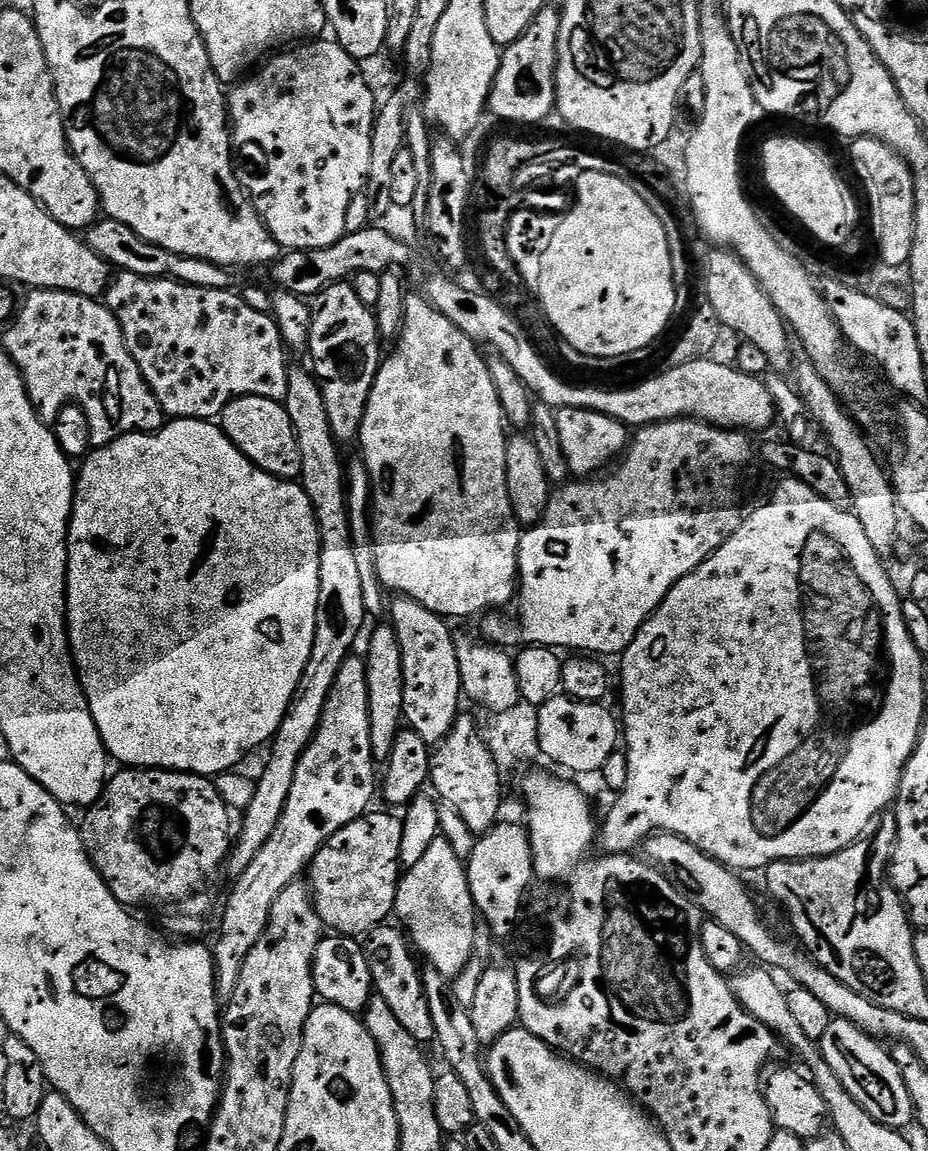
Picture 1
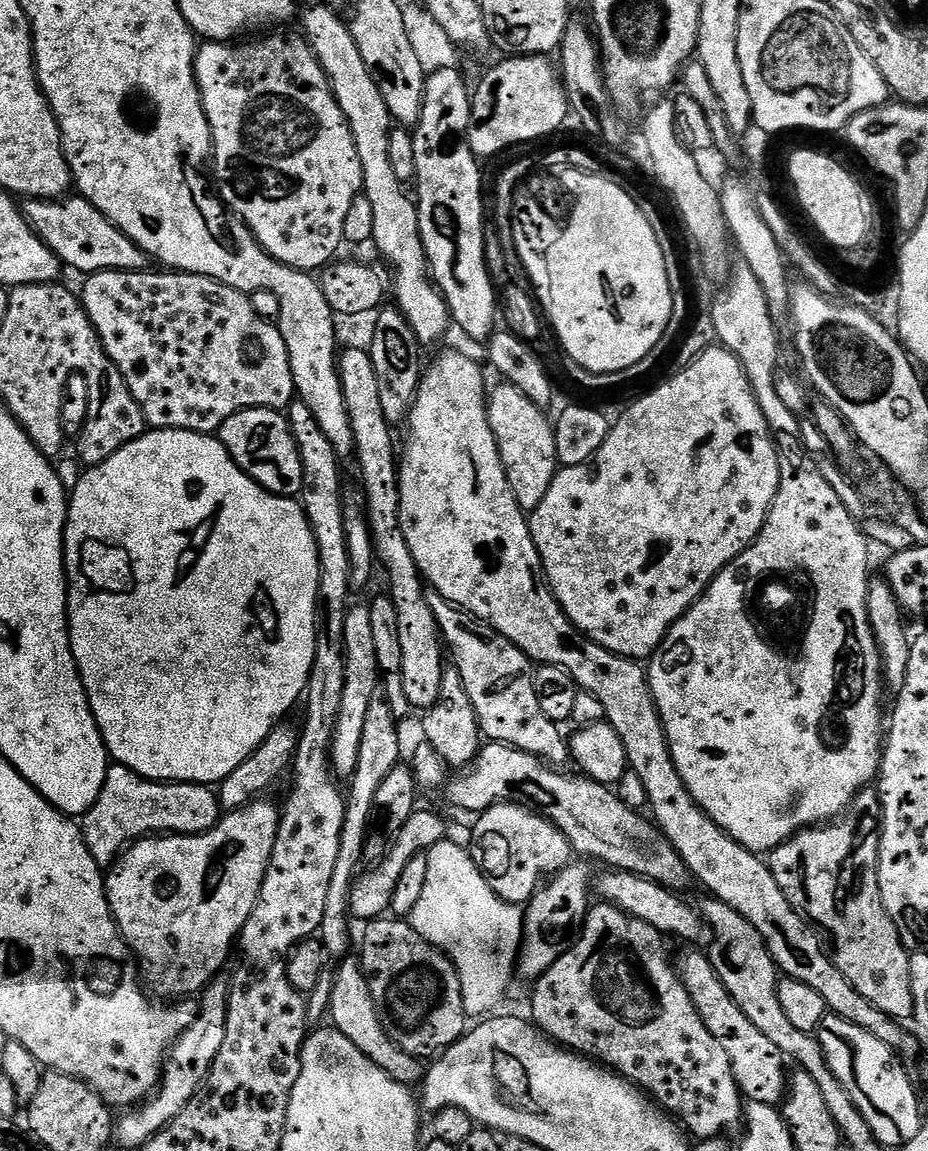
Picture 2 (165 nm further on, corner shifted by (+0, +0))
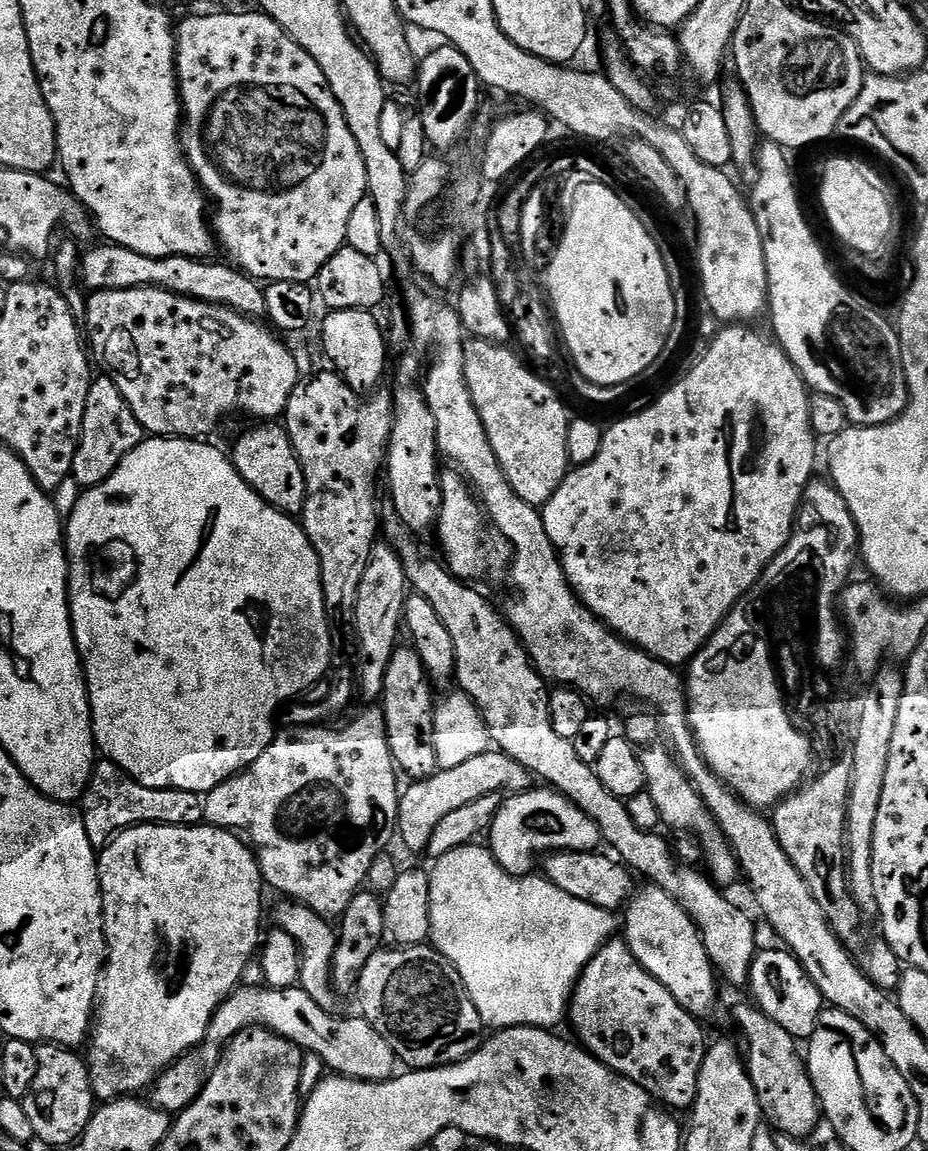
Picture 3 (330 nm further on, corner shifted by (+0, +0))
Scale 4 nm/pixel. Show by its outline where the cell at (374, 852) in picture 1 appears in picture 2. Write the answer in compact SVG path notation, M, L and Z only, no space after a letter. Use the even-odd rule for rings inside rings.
M423 810L413 812L412 817L402 826L400 833L391 841L390 847L387 849L387 851L389 850L388 860L382 861L377 868L370 869L368 873L364 872L353 884L351 915L357 921L364 920L363 922L371 922L383 917L391 909L395 888L398 886L401 874L406 870L408 863L425 847L424 840L439 842L445 839L445 836L444 824L434 813L423 812Z

